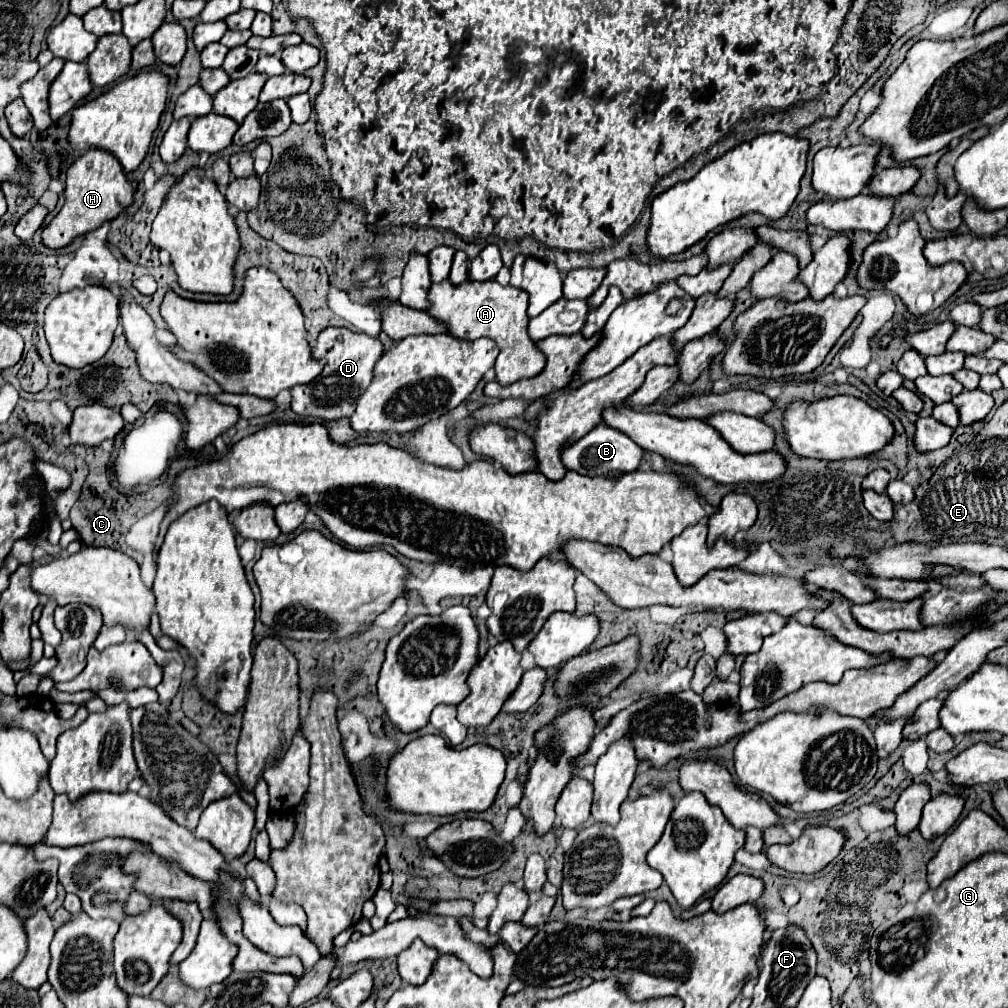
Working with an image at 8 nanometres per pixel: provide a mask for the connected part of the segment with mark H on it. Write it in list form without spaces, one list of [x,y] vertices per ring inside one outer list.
[[[92,150],[92,154],[82,154],[68,168],[64,194],[66,194],[66,202],[62,210],[42,230],[42,242],[52,250],[68,246],[74,238],[100,228],[104,222],[114,220],[128,206],[134,204],[134,190],[126,180],[126,174],[120,170],[120,162],[116,162],[112,154],[100,154],[100,150]]]

